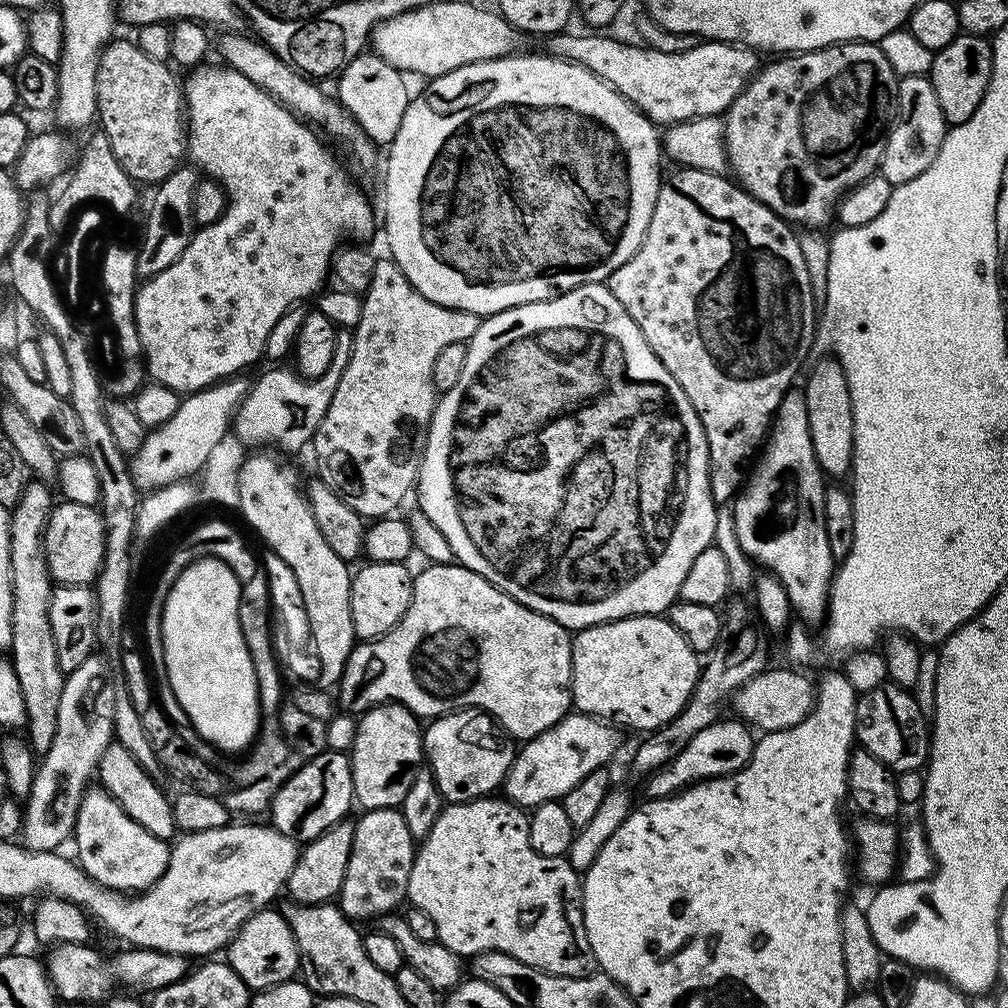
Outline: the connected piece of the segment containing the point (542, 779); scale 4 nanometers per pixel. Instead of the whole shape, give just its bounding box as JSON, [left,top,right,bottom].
[502,716,621,810]

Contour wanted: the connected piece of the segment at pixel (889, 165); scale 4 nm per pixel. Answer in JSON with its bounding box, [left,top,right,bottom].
[878,75,950,186]

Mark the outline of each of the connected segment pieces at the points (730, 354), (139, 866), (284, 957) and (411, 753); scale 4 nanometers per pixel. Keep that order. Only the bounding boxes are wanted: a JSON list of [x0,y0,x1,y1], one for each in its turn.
[[606,166,818,506],[74,786,169,894],[226,910,300,990],[350,704,424,809]]

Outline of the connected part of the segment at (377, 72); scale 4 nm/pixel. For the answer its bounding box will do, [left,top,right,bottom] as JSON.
[336,52,410,145]

